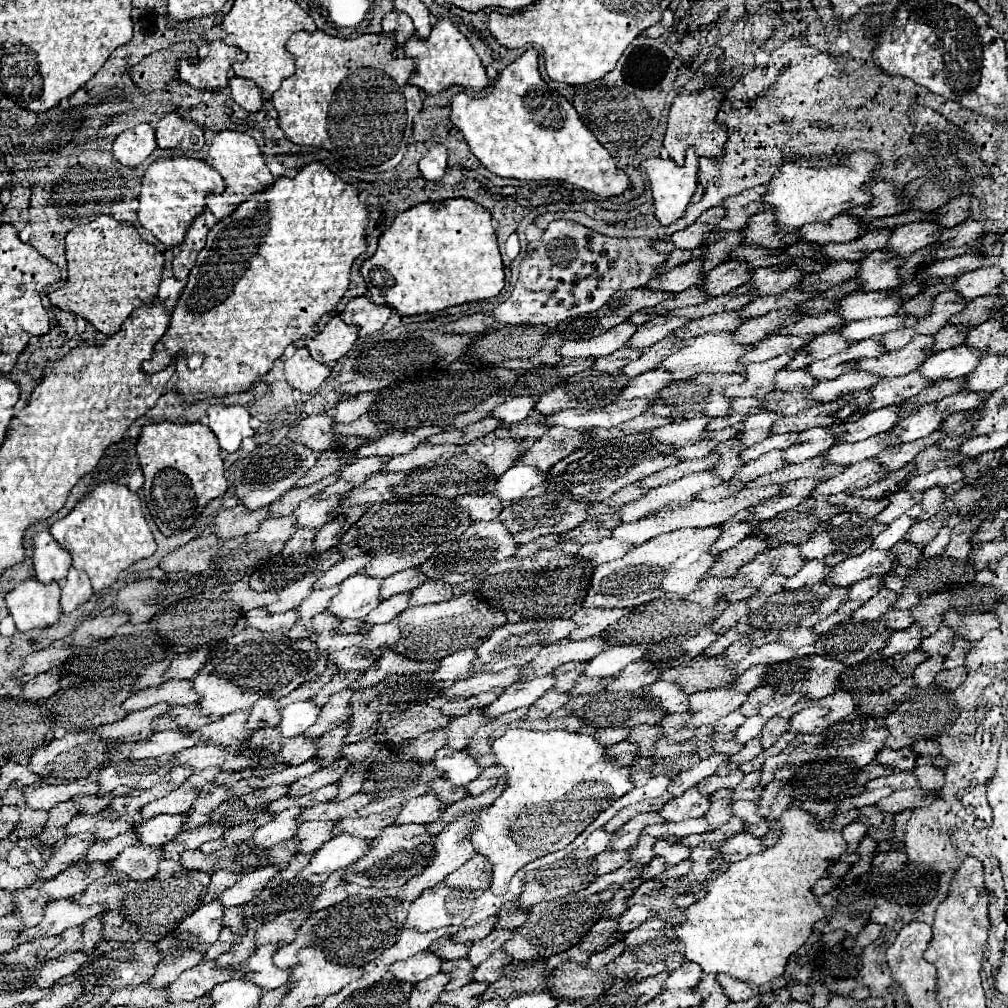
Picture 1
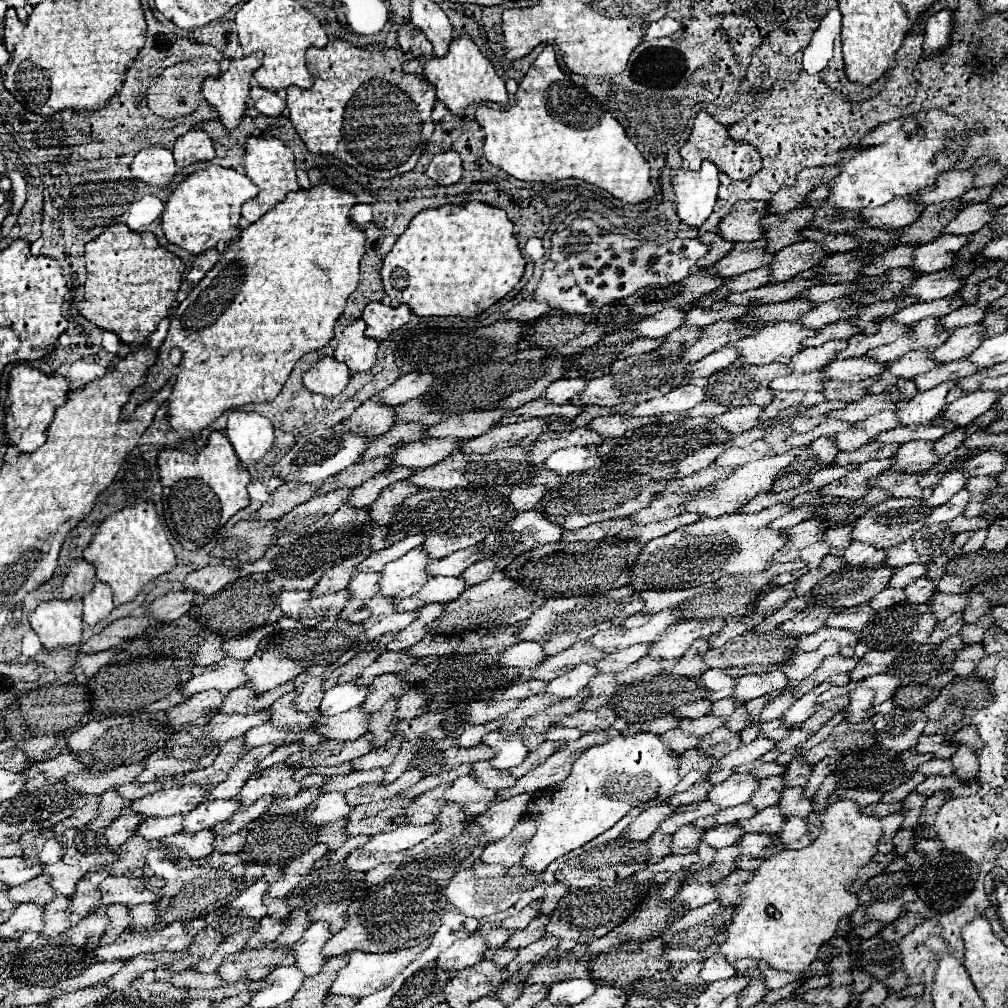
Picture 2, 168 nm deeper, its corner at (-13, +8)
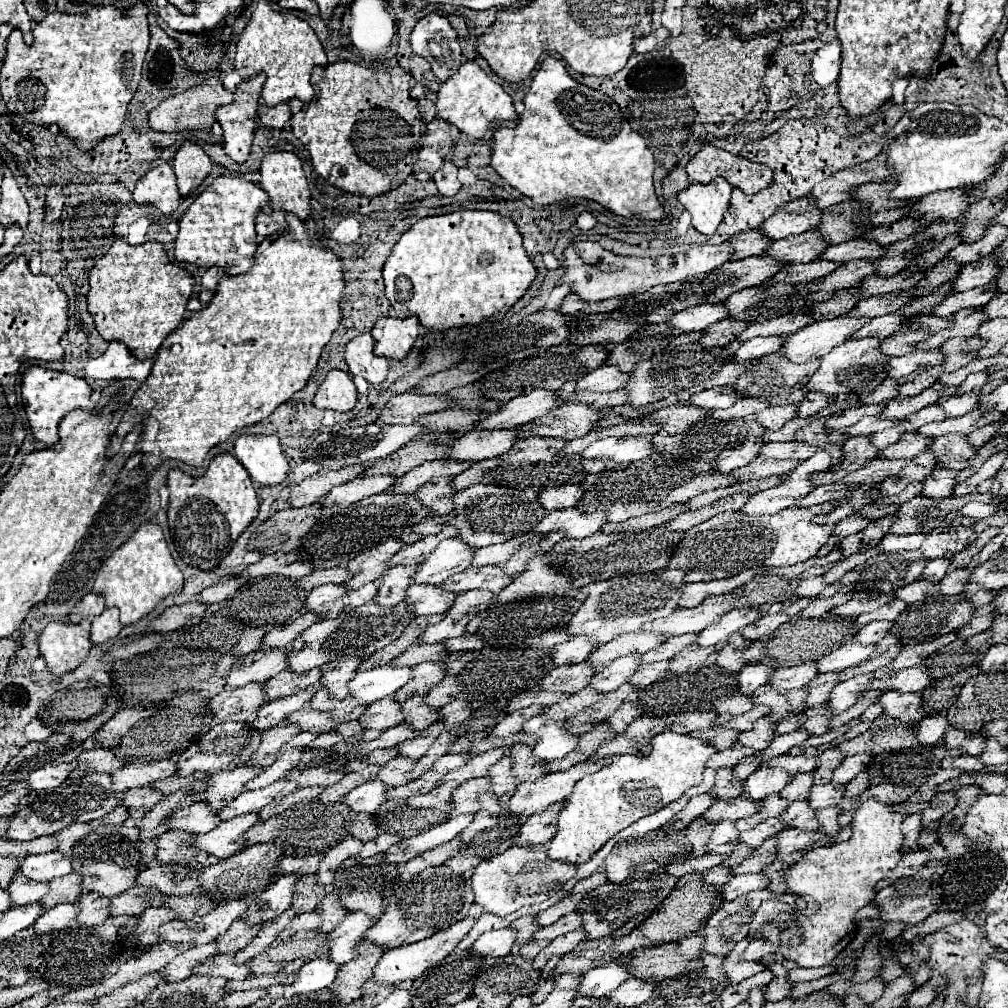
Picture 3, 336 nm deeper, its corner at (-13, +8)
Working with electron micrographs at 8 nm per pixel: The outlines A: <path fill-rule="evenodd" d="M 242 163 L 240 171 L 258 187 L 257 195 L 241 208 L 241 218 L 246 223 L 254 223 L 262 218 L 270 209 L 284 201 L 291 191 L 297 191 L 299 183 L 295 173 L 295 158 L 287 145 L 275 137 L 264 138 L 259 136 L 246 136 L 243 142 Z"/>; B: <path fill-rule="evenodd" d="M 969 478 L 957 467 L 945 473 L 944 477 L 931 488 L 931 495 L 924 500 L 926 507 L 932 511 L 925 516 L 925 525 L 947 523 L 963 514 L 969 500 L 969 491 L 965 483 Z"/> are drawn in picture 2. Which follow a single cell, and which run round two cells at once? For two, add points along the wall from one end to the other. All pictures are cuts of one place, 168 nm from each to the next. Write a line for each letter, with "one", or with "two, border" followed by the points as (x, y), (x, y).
A: one
B: two, border (964, 488), (960, 488), (944, 502), (932, 508)

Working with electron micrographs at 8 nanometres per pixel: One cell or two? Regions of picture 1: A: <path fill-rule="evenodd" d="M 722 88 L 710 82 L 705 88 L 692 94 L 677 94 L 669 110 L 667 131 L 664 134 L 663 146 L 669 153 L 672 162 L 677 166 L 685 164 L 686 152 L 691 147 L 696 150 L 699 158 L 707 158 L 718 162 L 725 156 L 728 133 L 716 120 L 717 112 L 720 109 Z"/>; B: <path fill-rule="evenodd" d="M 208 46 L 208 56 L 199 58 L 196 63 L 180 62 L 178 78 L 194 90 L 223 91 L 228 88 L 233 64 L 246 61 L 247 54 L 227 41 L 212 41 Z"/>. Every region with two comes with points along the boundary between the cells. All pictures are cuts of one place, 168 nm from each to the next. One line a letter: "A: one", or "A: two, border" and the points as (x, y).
A: one
B: one

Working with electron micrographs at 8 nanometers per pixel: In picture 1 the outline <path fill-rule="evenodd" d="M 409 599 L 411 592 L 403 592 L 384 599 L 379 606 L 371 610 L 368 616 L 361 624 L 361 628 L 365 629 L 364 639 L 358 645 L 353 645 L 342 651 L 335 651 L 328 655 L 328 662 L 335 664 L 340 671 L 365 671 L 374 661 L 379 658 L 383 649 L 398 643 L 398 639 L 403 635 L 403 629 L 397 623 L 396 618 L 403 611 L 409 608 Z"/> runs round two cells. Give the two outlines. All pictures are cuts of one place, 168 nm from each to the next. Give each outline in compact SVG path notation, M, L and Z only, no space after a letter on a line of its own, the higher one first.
M403 592L384 599L379 606L371 610L361 624L361 628L367 630L377 624L387 624L398 618L403 611L409 608L411 592Z
M396 620L387 624L377 624L365 630L364 639L342 651L328 655L328 662L340 671L365 671L379 658L383 649L398 643L403 629Z

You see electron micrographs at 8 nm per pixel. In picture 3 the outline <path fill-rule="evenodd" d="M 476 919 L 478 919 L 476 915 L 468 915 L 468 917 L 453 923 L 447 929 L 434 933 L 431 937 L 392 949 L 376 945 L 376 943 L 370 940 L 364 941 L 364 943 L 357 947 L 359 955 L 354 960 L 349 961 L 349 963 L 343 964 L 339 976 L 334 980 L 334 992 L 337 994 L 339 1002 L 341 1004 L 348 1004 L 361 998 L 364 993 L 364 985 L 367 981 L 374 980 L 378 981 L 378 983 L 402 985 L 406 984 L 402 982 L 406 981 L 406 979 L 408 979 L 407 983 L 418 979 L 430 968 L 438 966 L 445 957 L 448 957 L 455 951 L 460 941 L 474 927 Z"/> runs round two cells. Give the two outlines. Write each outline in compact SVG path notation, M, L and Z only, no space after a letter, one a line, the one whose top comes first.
M468 915L468 917L447 927L447 929L434 933L431 937L421 939L418 942L387 949L386 952L384 952L383 957L379 959L376 968L374 968L374 976L372 976L372 980L378 981L378 983L402 985L406 984L402 982L406 981L406 979L408 979L407 983L418 979L418 977L421 977L421 975L425 974L430 968L438 966L445 957L448 957L455 951L456 947L459 946L460 941L462 941L464 936L467 935L472 927L474 927L476 919L478 919L476 915Z
M367 940L360 944L357 950L359 955L349 963L343 964L339 976L334 980L334 992L341 1004L348 1004L361 998L365 983L372 980L374 968L387 948Z

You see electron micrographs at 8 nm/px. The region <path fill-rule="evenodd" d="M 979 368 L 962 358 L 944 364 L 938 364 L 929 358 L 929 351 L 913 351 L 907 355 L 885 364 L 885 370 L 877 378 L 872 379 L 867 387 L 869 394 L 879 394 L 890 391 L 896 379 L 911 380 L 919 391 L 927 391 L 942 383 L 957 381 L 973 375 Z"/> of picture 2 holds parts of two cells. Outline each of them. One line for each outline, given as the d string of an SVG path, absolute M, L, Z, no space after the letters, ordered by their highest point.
M918 350L902 355L885 364L885 370L880 376L872 379L871 384L867 387L867 392L879 394L890 391L892 383L896 379L912 380L916 375L928 372L937 365L939 365L938 362L929 358L929 351Z
M962 358L957 361L951 361L944 364L939 364L930 371L918 374L912 378L914 386L919 391L927 391L942 383L949 381L957 381L966 376L973 375L979 368L974 363L969 363L967 359Z

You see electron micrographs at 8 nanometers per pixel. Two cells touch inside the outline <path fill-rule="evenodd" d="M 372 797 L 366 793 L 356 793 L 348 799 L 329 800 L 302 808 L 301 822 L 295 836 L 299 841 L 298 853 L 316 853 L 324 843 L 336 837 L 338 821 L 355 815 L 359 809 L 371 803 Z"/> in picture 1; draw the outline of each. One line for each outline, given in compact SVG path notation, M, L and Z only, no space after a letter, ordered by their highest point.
M356 793L348 799L344 800L329 800L313 807L302 808L300 820L341 820L346 817L355 815L357 811L365 805L369 805L373 796L366 793Z
M312 820L300 822L296 833L298 838L298 853L314 854L324 843L336 837L338 820Z

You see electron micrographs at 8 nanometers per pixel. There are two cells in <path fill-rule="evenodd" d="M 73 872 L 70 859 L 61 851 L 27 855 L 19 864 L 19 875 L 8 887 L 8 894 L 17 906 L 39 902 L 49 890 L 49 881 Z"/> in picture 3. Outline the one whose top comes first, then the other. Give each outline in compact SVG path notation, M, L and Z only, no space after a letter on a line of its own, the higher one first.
M58 850L50 853L27 855L19 864L19 875L25 875L27 879L33 879L34 881L49 882L54 878L63 877L72 872L70 859Z
M17 875L7 890L12 902L17 906L26 906L39 902L46 896L49 882L34 881L27 879L25 875Z

